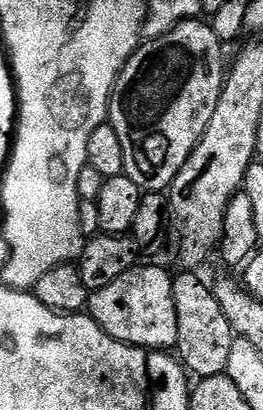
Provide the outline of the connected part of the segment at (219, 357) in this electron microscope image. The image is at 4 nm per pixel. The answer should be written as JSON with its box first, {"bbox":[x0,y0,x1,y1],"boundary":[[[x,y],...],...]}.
{"bbox":[172,272,233,379],"boundary":[[[183,272],[172,281],[173,304],[177,314],[177,340],[175,346],[180,363],[196,379],[212,378],[218,374],[226,374],[229,364],[229,348],[233,341],[231,325],[225,320],[225,312],[221,312],[221,304],[215,298],[214,289],[206,286],[195,272]]]}

